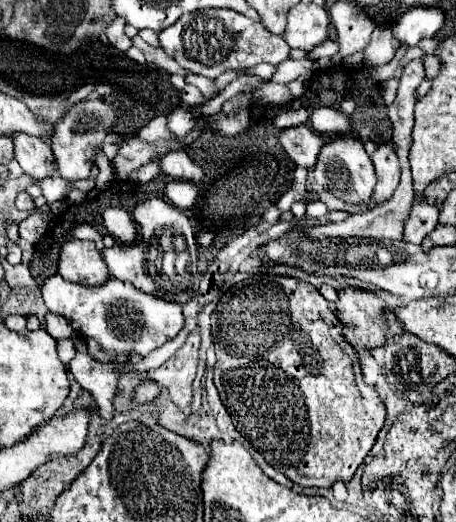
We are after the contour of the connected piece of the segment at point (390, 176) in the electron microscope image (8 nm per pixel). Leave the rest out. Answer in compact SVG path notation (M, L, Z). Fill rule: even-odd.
M391 140L377 144L377 150L373 152L371 160L373 160L375 172L377 172L377 186L375 186L375 194L371 200L383 202L387 198L391 198L391 194L395 192L399 178L401 178L401 164L397 158L395 144Z

